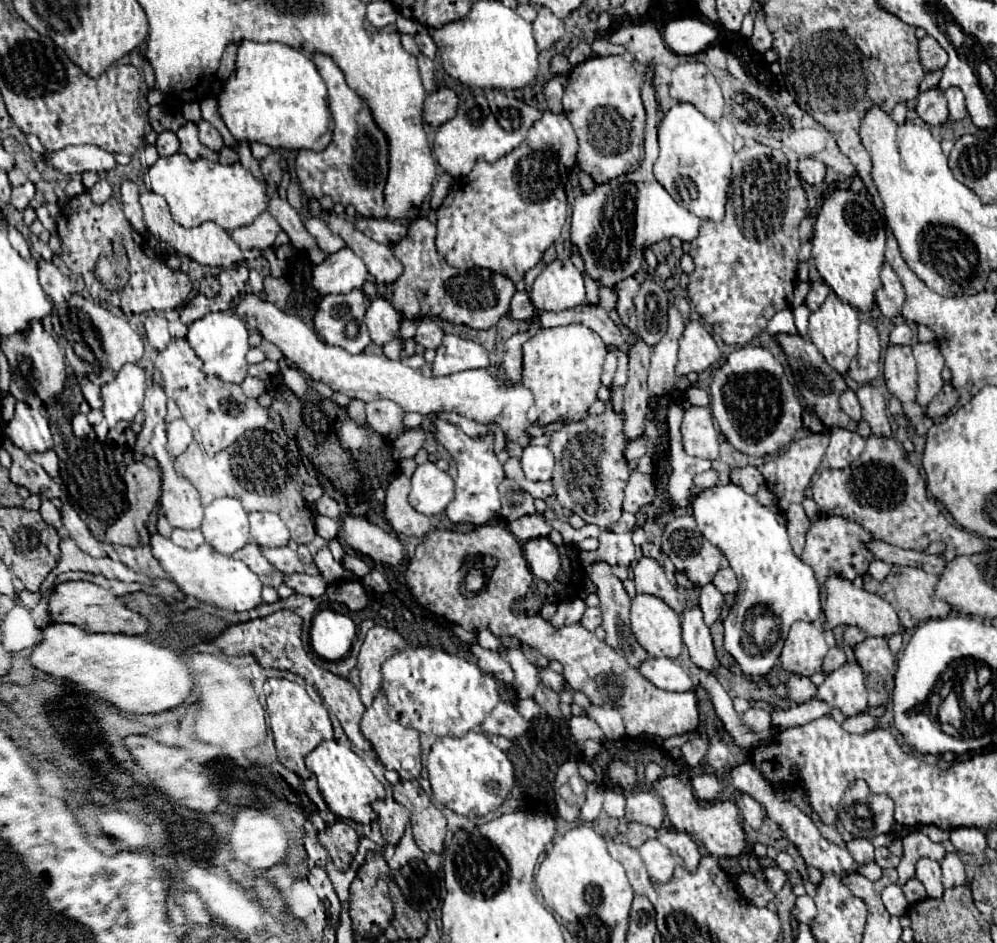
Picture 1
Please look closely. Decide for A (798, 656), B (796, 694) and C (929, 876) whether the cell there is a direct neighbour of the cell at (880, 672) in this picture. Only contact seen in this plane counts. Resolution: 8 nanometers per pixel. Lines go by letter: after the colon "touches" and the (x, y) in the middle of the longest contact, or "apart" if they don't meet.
A: apart
B: apart
C: apart

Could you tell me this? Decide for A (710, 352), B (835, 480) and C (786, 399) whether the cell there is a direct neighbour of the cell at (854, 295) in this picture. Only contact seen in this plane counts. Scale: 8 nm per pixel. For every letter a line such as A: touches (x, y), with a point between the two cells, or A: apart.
A: apart
B: apart
C: apart

